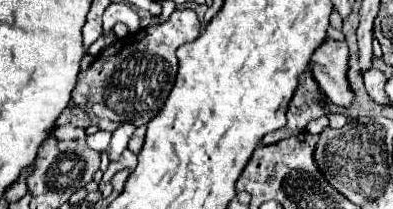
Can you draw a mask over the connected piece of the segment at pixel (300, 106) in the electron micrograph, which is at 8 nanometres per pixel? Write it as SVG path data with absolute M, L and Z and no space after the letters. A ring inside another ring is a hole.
M308 69L302 75L296 95L292 97L292 101L288 105L288 123L278 131L266 133L262 137L262 145L272 145L272 143L278 143L296 133L302 133L310 119L322 117L322 115L326 115L326 111L328 111L328 97L324 95L324 91L320 89L318 81L312 75L312 71Z

